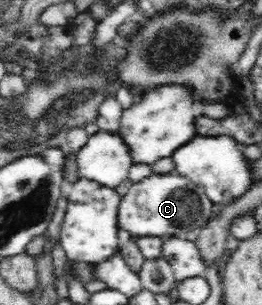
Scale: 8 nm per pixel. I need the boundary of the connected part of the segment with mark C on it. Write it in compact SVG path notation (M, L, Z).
M153 173L143 178L121 196L115 216L115 227L132 237L160 237L169 235L184 238L190 231L199 231L213 218L213 202L190 180L175 173Z

